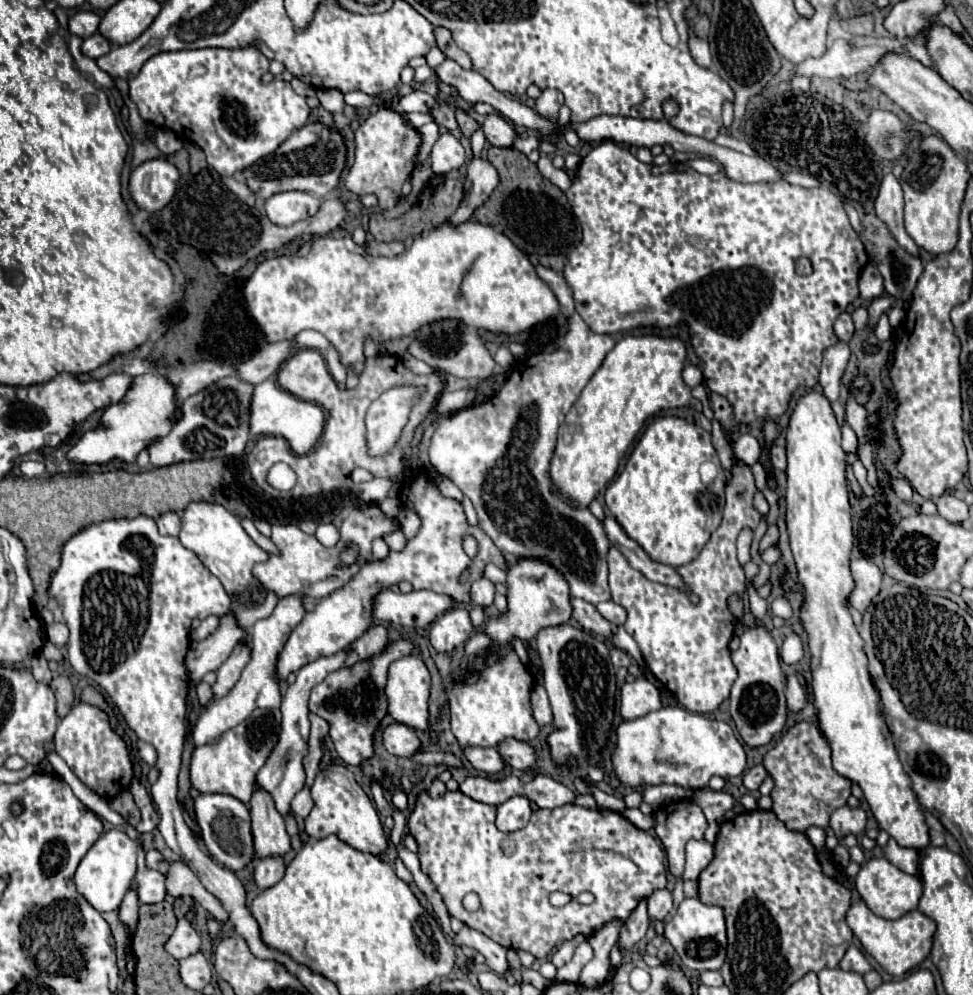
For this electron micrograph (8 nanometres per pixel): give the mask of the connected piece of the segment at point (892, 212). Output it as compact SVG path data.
M891 172L883 176L879 196L875 200L875 212L881 216L881 220L885 220L885 224L889 224L889 230L893 236L897 236L899 244L909 248L909 252L919 252L917 244L903 228L903 192L899 180Z

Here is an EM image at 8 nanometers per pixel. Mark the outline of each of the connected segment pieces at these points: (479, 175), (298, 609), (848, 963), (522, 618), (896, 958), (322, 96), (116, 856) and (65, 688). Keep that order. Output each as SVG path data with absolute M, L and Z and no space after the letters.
M483 156L473 158L469 162L467 180L463 186L463 200L449 222L469 220L473 216L473 212L485 204L485 200L491 196L491 192L495 190L497 184L499 184L499 176L497 176L497 170L493 168L493 164L489 164L489 160L485 160Z
M289 594L283 596L273 614L269 618L257 620L255 626L251 628L251 660L245 666L239 682L233 686L233 690L223 696L221 700L215 700L213 704L207 706L207 710L199 716L195 728L193 728L193 742L195 746L205 746L205 744L215 744L219 742L221 734L227 732L229 728L237 726L241 720L245 720L255 708L279 708L281 704L281 692L279 692L279 682L275 678L275 660L277 652L285 646L285 640L289 638L289 632L303 620L305 608L303 608L303 596L301 594Z
M851 946L851 948L845 952L845 956L843 956L843 960L841 960L839 968L841 968L841 970L845 970L845 972L865 974L865 972L869 972L869 970L871 970L871 964L869 964L869 962L867 962L867 958L859 952L859 948L857 948L857 946Z
M523 556L523 558L517 558L515 564L507 564L505 586L507 586L507 612L491 616L483 630L491 638L491 644L479 654L485 668L503 660L503 652L513 648L515 640L529 642L543 628L567 624L573 614L569 582L551 562L547 562L543 558Z
M863 900L853 902L853 906L847 912L847 924L853 930L853 934L859 938L863 950L867 954L871 954L885 972L889 972L891 976L903 976L909 970L917 968L929 954L933 948L933 934L937 930L937 926L933 924L933 920L929 920L929 916L925 916L919 910L913 910L905 916L901 916L899 920L885 920L875 916Z
M317 90L317 98L327 112L343 112L345 108L343 94L337 90Z
M109 830L83 856L83 860L81 860L81 864L75 872L77 890L99 912L117 910L125 892L129 890L129 884L131 884L133 876L135 876L135 862L137 862L137 844L125 832Z
M57 676L51 680L51 690L55 692L55 698L57 698L57 718L67 716L73 704L71 682L65 676Z

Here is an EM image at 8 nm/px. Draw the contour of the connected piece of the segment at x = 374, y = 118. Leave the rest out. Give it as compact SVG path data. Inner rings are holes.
M385 108L371 114L355 134L355 164L347 174L347 188L359 196L377 194L381 208L395 206L401 196L401 184L411 178L419 142L417 130L409 128L397 112Z

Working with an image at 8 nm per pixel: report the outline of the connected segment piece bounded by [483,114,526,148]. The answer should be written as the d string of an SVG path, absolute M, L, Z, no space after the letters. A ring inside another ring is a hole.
M489 114L485 120L483 120L483 132L485 132L485 138L489 140L491 146L511 146L515 136L526 137L526 134L518 134L515 132L515 128L499 114Z

